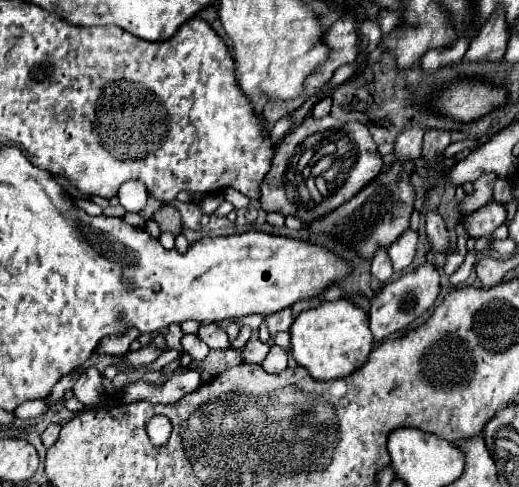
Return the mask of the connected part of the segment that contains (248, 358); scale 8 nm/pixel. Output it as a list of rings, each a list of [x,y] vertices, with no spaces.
[[[250,339],[244,349],[244,363],[262,363],[268,351],[270,351],[270,345],[266,341]]]

